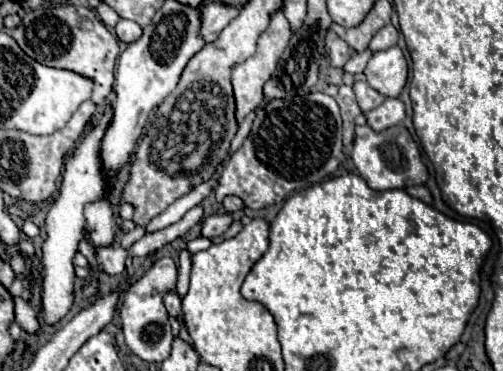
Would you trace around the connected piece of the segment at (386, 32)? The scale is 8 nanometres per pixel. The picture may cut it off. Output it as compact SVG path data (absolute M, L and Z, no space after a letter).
M388 24L388 26L380 28L380 32L376 32L376 36L370 42L370 50L372 52L388 50L388 48L396 46L396 42L398 42L398 30L392 24Z

